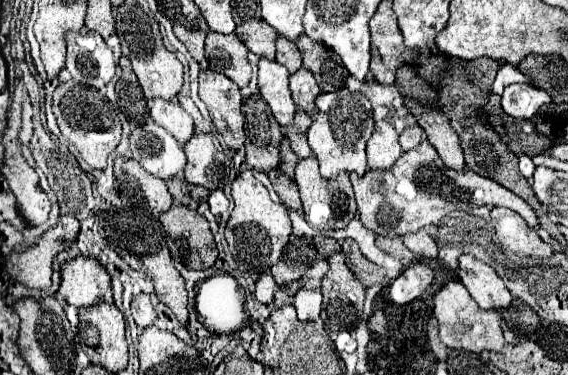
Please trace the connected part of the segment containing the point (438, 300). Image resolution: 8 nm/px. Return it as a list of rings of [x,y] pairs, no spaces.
[[[449,281],[441,287],[441,291],[433,297],[435,307],[433,313],[439,321],[439,337],[451,349],[463,349],[471,353],[483,351],[501,351],[503,349],[503,331],[501,331],[501,315],[497,311],[483,311],[471,299],[469,291],[459,281]]]

